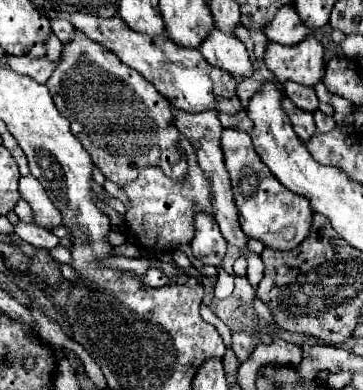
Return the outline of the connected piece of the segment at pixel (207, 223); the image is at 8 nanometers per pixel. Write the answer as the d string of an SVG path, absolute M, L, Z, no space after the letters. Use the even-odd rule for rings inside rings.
M197 213L195 215L195 237L191 241L191 249L193 249L193 255L199 259L199 261L207 261L203 265L219 265L225 257L225 251L227 251L227 241L223 239L215 219L207 213Z

